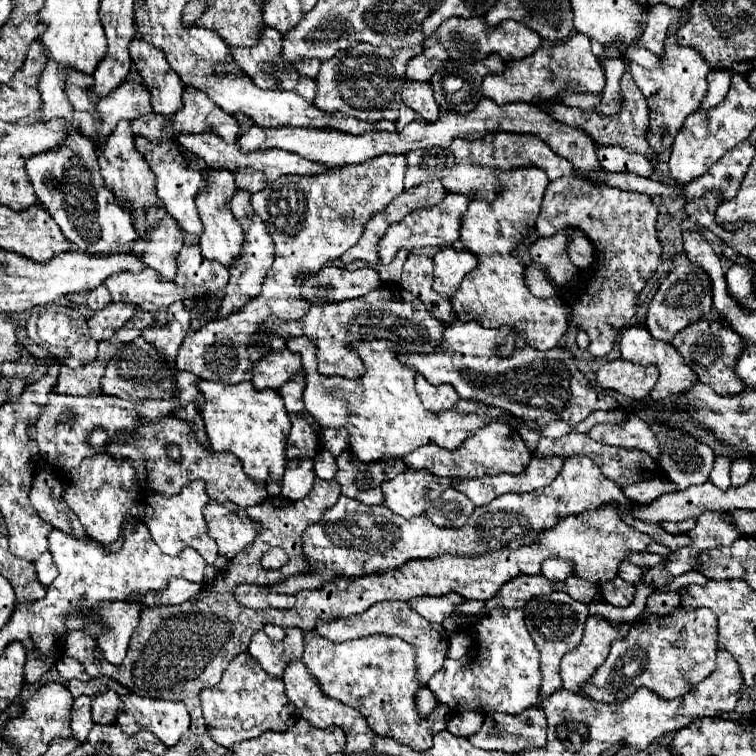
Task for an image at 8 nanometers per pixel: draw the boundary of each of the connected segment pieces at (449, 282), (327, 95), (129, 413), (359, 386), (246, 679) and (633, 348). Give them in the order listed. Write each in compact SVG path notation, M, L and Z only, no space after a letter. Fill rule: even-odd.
M444 247L434 255L434 289L442 295L452 297L464 275L474 271L478 259L470 253L458 253L452 247Z
M358 43L356 47L338 51L332 59L320 65L320 73L316 77L318 93L314 103L326 111L340 111L344 115L352 115L356 119L376 123L382 119L396 121L398 107L402 105L400 91L406 81L406 63L420 55L422 47L374 47L368 43Z
M178 371L178 379L176 379L176 401L140 401L140 403L132 403L126 399L116 399L110 395L100 395L100 397L68 397L68 395L58 395L58 393L50 393L48 395L48 405L44 406L36 425L32 425L28 429L28 435L38 443L40 447L40 455L46 459L46 463L50 463L52 467L60 469L60 471L70 471L74 467L80 465L80 461L88 455L94 455L96 451L88 445L88 435L90 431L94 431L96 427L104 427L110 435L110 441L116 433L120 431L130 431L136 429L140 425L140 417L152 421L152 419L160 419L164 415L170 415L172 409L180 403L196 403L200 405L204 399L196 387L200 379L192 373L182 373ZM64 409L70 409L74 413L74 417L66 423L60 423L60 415Z
M290 339L288 349L302 357L302 367L306 371L308 387L304 391L304 403L308 413L320 423L320 427L344 427L349 435L349 448L364 463L404 457L416 451L422 445L436 443L448 451L456 451L462 443L474 435L478 429L504 421L518 429L526 425L532 431L540 431L540 425L534 421L524 421L512 417L502 407L484 407L476 413L460 413L456 409L442 411L440 415L424 409L418 391L414 387L416 371L400 363L400 347L396 343L372 341L372 343L352 343L360 359L364 359L366 375L364 379L340 379L340 377L324 377L316 371L316 347L312 347L310 339Z
M240 653L230 661L222 681L216 687L204 689L200 693L206 729L216 743L222 747L232 747L234 743L260 737L266 731L288 731L292 723L300 719L296 707L288 703L284 693L284 683L272 679L248 653Z
M636 325L636 327L630 327L630 329L620 333L620 351L622 351L622 357L632 361L632 363L638 363L638 365L644 365L644 367L648 367L648 365L658 367L660 379L658 379L654 391L650 393L652 399L666 399L668 395L682 393L682 391L690 389L696 383L696 375L684 363L684 359L680 359L680 355L676 355L676 349L670 343L652 339L652 335L648 333L648 329L644 325Z

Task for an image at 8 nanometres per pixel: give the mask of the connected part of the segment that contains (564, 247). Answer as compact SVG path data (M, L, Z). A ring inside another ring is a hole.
M562 229L550 237L540 237L530 247L534 263L544 265L550 273L550 279L558 287L564 287L578 273L578 267L574 267L574 263L568 257L568 241L570 241L570 231Z

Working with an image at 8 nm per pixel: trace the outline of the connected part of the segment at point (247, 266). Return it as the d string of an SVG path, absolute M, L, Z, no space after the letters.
M238 189L232 199L230 199L230 209L234 213L234 217L240 221L242 229L244 229L244 251L242 251L242 257L230 267L230 281L226 285L226 297L222 299L222 305L218 309L218 319L220 317L226 317L230 315L232 311L238 311L240 307L244 307L244 303L248 303L252 297L256 297L262 289L262 283L264 283L264 277L268 273L268 269L272 267L274 263L274 241L268 233L268 227L264 225L264 221L256 215L256 211L252 209L250 205L250 193L244 191L244 189Z

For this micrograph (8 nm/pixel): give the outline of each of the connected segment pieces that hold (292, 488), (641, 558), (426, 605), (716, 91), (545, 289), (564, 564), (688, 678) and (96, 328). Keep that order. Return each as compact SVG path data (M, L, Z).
M312 459L290 461L282 479L282 497L292 499L292 501L304 499L310 493L312 483L314 483Z
M632 553L628 557L628 561L636 563L636 565L648 565L648 567L654 567L658 563L664 563L664 557L660 555L650 555L650 553Z
M442 595L440 599L432 599L432 597L420 597L420 599L410 599L410 607L422 615L424 619L432 621L432 623L442 623L442 619L446 619L456 603L462 603L464 599L460 599L460 595Z
M712 69L706 75L706 81L708 81L708 91L706 91L698 111L708 111L708 109L716 107L720 103L720 99L724 99L724 95L730 89L730 73L724 69Z
M536 265L526 267L524 281L526 281L530 293L534 297L538 297L538 299L548 299L548 297L556 295L556 287L550 283L550 279L546 277L546 273L542 273L542 269L536 267Z
M550 557L542 563L542 575L550 581L564 581L574 575L574 563L562 557Z
M678 607L674 615L664 619L644 611L634 621L628 637L624 641L612 643L606 663L602 663L590 677L594 691L590 693L588 685L584 685L582 693L598 703L620 703L628 699L638 687L648 687L666 699L682 697L714 671L716 643L718 619L704 607L696 611L684 611L684 607Z
M112 303L104 309L100 309L92 319L88 319L90 335L96 341L110 339L116 331L124 327L126 321L130 321L136 313L136 305L132 303Z

